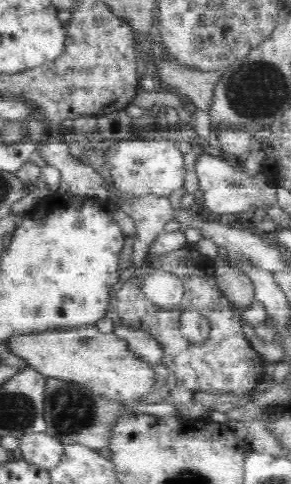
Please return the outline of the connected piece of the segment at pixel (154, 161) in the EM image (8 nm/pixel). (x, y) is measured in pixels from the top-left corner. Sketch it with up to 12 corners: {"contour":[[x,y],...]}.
{"contour":[[163,140],[108,144],[117,189],[168,196],[184,160]]}

